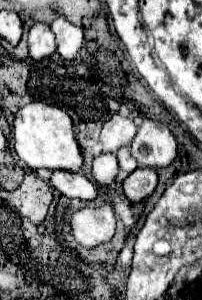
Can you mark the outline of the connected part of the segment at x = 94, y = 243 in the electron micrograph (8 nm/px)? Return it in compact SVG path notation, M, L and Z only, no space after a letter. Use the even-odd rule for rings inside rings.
M106 199L94 213L72 213L70 215L72 237L82 247L98 247L108 243L116 231L116 217L110 201Z

